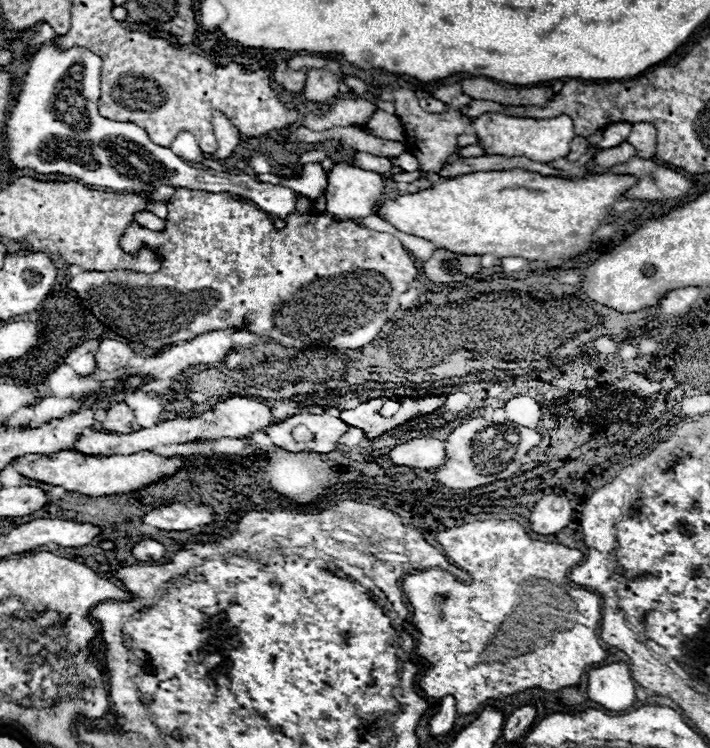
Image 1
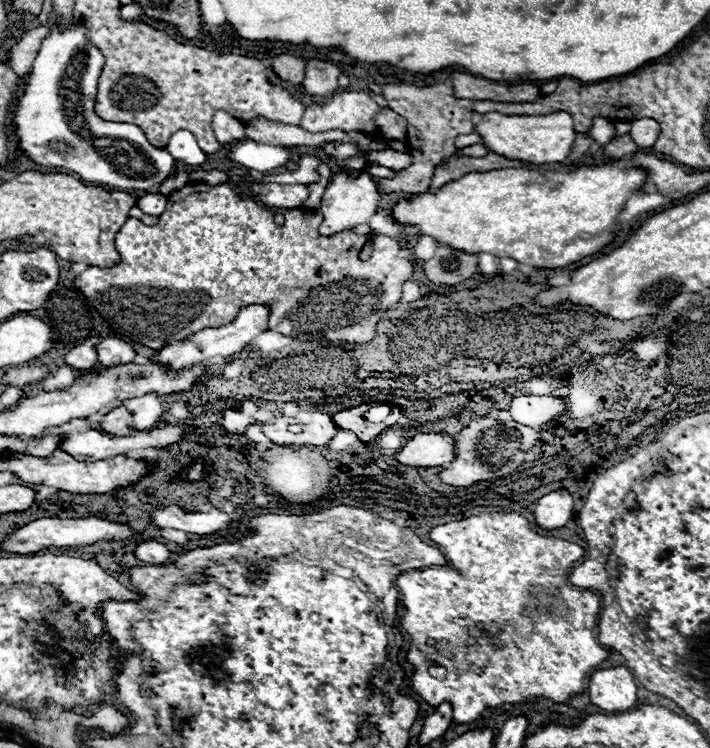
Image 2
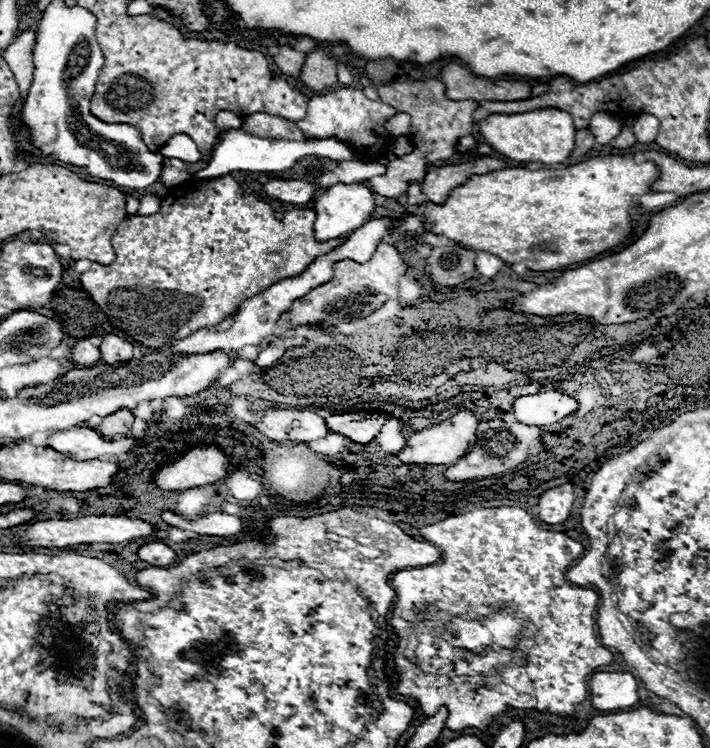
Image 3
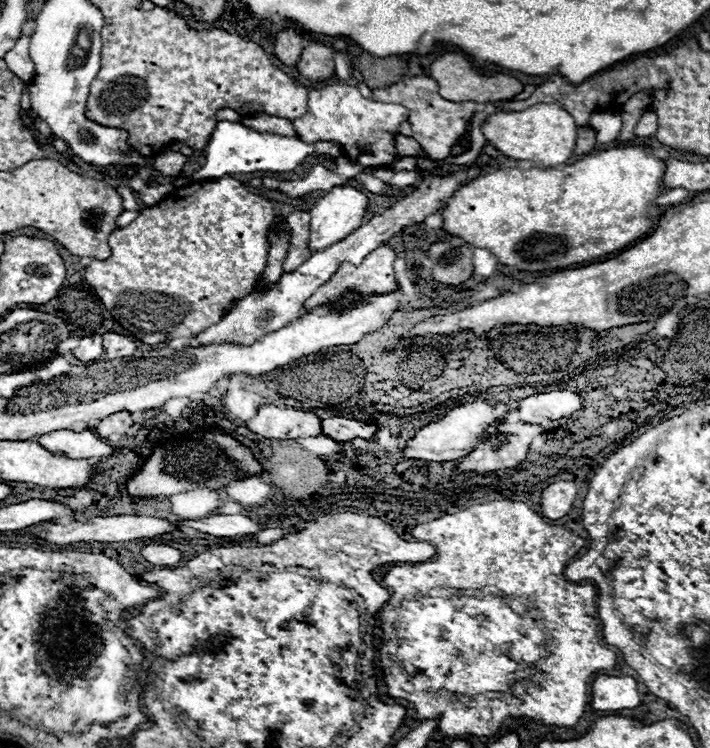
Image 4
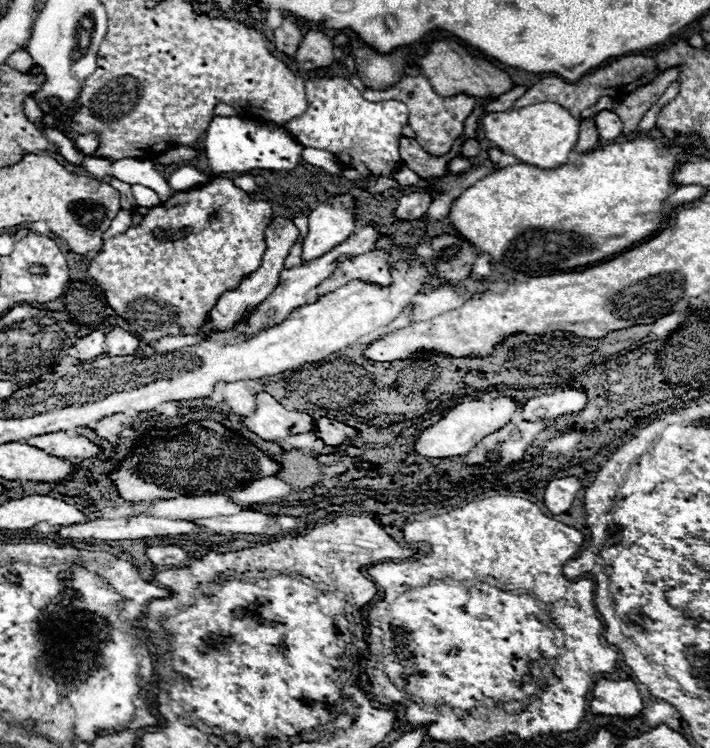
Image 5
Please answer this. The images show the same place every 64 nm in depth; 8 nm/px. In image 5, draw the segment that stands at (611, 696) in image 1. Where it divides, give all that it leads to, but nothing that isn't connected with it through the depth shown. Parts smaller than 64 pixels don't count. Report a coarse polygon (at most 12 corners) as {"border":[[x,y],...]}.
{"border":[[598,680],[594,714],[630,720],[642,712],[634,682]]}

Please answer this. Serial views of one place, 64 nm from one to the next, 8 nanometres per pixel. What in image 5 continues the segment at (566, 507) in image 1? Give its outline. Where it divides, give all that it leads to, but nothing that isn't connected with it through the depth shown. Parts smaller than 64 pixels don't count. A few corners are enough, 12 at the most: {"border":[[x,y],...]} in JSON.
{"border":[[576,476],[556,478],[544,490],[550,512],[570,510],[582,488]]}

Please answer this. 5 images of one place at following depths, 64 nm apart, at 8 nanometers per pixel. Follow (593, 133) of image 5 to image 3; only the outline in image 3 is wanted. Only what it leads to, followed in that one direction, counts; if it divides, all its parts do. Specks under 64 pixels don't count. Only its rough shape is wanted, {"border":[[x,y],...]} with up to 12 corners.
{"border":[[588,128],[576,132],[576,148],[572,156],[582,156],[594,146]]}

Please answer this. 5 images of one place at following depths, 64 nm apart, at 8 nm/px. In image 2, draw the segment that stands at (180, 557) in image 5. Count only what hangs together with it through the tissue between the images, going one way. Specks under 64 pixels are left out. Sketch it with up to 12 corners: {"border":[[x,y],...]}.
{"border":[[154,540],[138,544],[134,554],[148,564],[166,564],[172,552]]}

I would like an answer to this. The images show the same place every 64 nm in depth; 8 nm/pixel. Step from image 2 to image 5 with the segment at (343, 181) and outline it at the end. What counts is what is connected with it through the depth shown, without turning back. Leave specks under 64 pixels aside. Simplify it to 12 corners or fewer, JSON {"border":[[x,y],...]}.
{"border":[[334,196],[310,212],[302,262],[354,232],[354,198]]}

